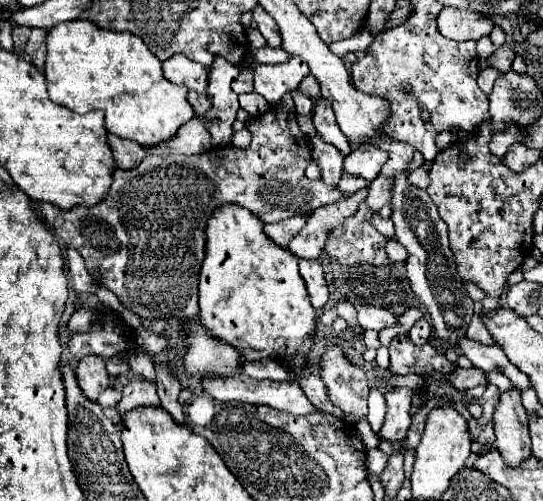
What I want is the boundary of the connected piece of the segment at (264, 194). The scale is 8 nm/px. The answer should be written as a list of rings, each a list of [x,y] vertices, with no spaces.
[[[285,95],[279,105],[272,106],[265,115],[253,117],[247,128],[252,139],[247,149],[237,147],[213,147],[199,155],[169,155],[149,157],[139,163],[137,169],[115,169],[113,183],[103,201],[91,209],[79,205],[79,209],[55,209],[55,205],[33,203],[39,217],[55,229],[55,233],[73,247],[85,259],[85,265],[95,281],[111,289],[119,301],[137,313],[141,319],[193,319],[199,315],[197,285],[199,269],[205,257],[205,225],[207,217],[223,203],[237,203],[247,207],[265,223],[275,223],[295,213],[311,213],[313,209],[337,201],[343,193],[339,189],[327,189],[323,181],[311,181],[305,177],[307,159],[311,159],[308,137],[299,129],[291,95]]]

